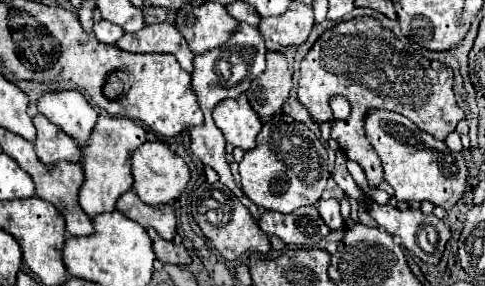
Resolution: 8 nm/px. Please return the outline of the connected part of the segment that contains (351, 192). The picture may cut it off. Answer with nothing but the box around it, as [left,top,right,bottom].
[332,153,362,201]

